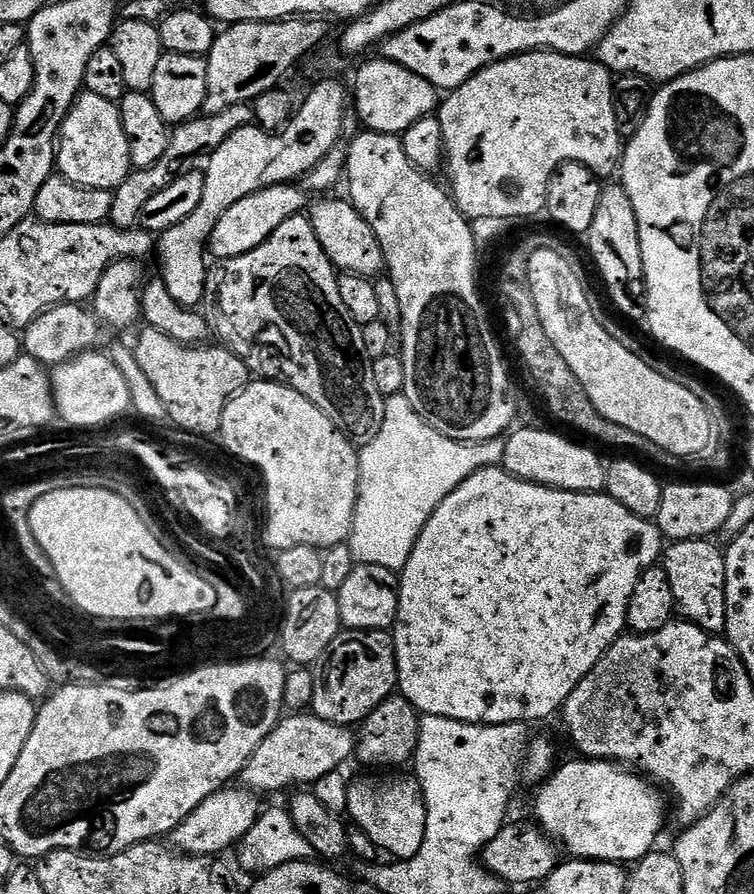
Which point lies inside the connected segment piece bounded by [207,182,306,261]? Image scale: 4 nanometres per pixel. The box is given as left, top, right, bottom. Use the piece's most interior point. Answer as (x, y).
(248, 223)

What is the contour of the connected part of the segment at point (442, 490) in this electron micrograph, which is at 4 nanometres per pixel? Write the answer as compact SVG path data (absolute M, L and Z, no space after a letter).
M401 394L385 399L382 430L359 449L358 455L360 489L352 519L352 553L361 564L386 566L386 570L399 574L438 505L470 474L503 465L504 440L470 444L446 438L427 424Z

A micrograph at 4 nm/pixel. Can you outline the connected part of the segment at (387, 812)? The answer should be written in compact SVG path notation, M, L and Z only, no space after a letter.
M368 774L361 780L352 780L348 786L349 798L347 815L352 815L352 820L357 829L365 832L381 853L389 852L389 857L396 860L409 860L422 850L422 838L426 834L426 806L420 784L411 775L396 776L400 774Z

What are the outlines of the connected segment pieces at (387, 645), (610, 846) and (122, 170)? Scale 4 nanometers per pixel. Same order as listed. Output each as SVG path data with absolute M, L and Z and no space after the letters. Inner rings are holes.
M341 631L314 665L311 715L345 726L359 725L388 696L397 691L396 651L392 637L383 632Z
M575 759L569 764L561 763L552 775L539 785L535 823L547 839L553 842L564 840L564 848L569 857L578 860L601 860L625 866L635 865L657 847L656 839L664 828L665 793L643 775L611 760Z
M81 91L60 126L56 149L59 175L78 186L115 190L133 171L128 141L126 130L122 130L119 107L106 98L98 98L98 94Z

